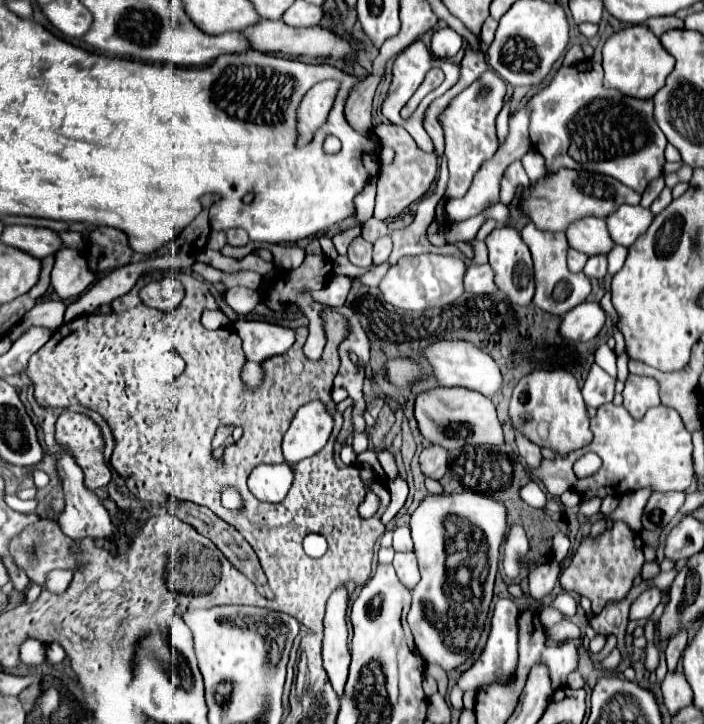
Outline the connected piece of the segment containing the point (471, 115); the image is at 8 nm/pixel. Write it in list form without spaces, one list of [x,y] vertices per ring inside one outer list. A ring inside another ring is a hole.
[[[492,70],[482,74],[472,86],[468,86],[462,94],[452,100],[452,106],[440,116],[444,122],[444,136],[446,136],[446,162],[450,170],[450,180],[446,188],[446,198],[464,196],[472,184],[474,174],[478,172],[480,164],[498,150],[498,136],[496,136],[496,116],[504,106],[506,84],[500,76]]]

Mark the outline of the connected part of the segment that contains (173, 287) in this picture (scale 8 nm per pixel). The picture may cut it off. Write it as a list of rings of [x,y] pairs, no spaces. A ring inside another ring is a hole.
[[[164,278],[146,284],[140,290],[140,300],[156,310],[174,312],[184,298],[184,286],[176,278]]]

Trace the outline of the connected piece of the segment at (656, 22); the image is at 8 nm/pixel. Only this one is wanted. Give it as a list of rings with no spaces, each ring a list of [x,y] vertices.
[[[662,16],[662,18],[650,18],[648,22],[646,22],[650,28],[652,28],[652,32],[656,34],[656,36],[660,36],[660,34],[664,34],[664,32],[668,32],[670,28],[684,28],[684,22],[680,20],[680,18],[676,18],[676,16]]]

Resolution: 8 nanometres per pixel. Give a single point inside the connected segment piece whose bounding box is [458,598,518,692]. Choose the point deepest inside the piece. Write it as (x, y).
(497, 663)

